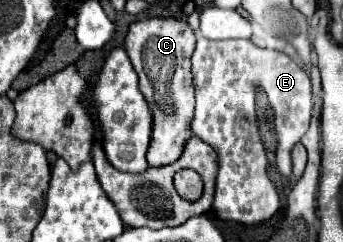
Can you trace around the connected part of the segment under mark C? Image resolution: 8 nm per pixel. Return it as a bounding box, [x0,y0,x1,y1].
[125,18,195,168]

